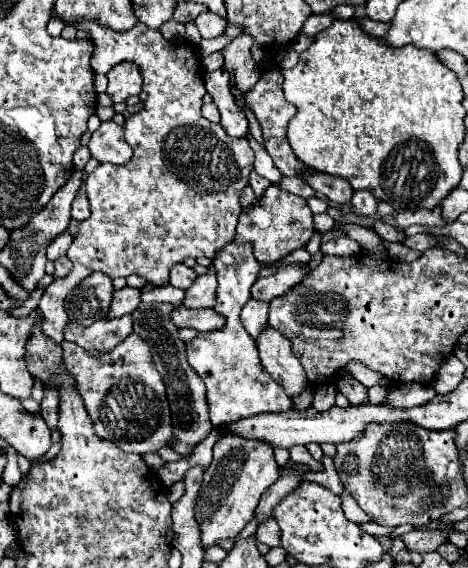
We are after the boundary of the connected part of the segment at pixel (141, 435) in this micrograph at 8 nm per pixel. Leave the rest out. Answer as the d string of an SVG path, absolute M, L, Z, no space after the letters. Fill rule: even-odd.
M131 333L111 353L101 357L91 357L83 347L69 341L63 341L61 347L63 365L75 379L99 439L113 441L125 453L137 455L167 447L167 441L173 439L173 425L165 385L151 361L147 343L139 335Z

